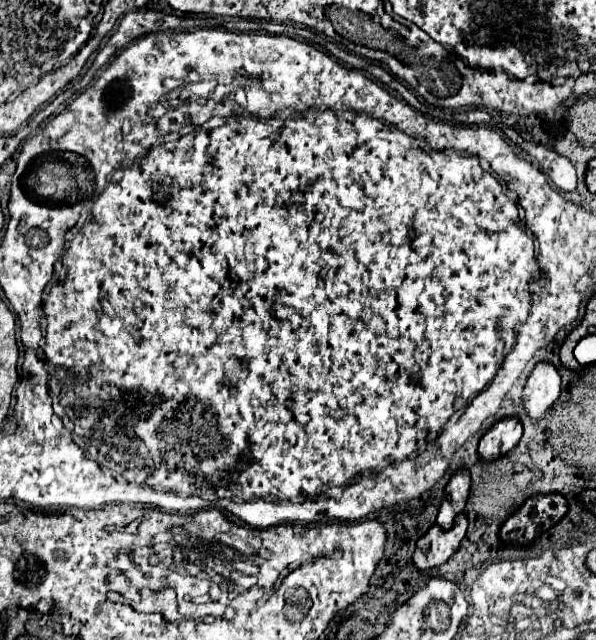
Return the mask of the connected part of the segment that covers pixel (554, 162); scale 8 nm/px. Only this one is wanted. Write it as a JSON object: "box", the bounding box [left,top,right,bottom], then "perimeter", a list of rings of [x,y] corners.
{"box":[541,150,577,192],"perimeter":[[[547,150],[547,156],[541,166],[543,166],[543,172],[551,178],[551,182],[557,188],[561,188],[563,192],[577,190],[575,166],[565,156],[559,156],[555,150]]]}

